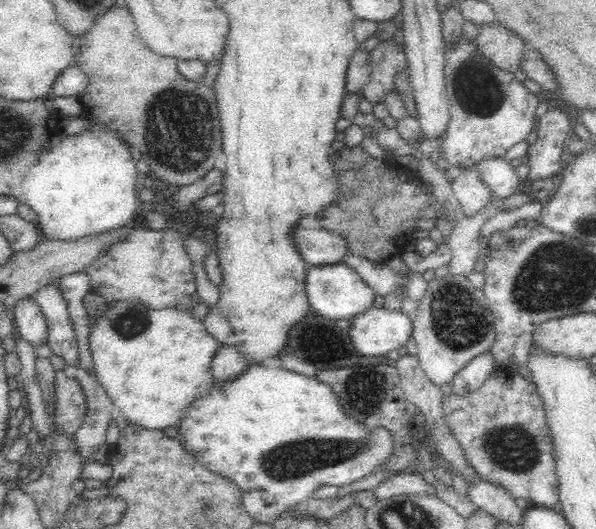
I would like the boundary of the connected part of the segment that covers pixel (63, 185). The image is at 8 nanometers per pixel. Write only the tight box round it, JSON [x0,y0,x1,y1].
[21,126,140,239]

